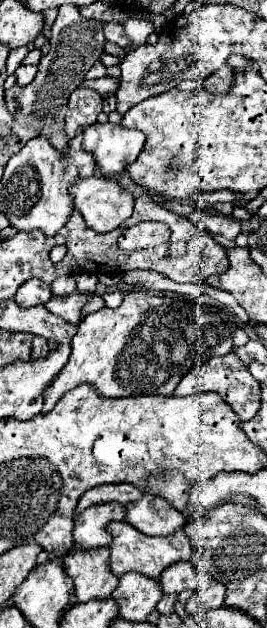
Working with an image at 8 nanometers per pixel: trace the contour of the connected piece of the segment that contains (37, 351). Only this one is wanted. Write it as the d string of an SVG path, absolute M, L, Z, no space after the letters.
M34 337L32 342L32 361L36 359L44 359L48 355L48 341L46 339L40 339L40 337Z

